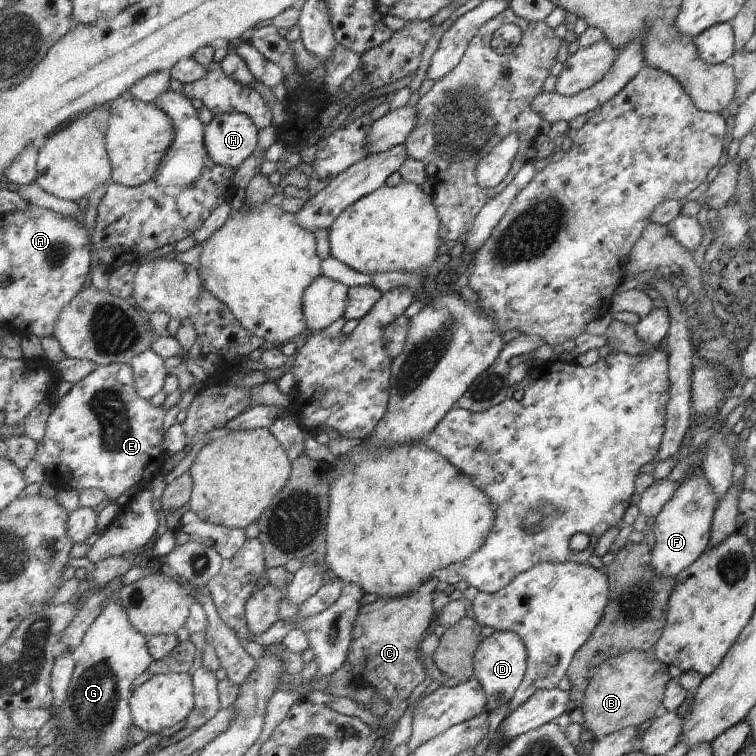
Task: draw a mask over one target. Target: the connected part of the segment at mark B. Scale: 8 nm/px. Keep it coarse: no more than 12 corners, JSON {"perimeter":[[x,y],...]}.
{"perimeter":[[652,652],[592,672],[586,730],[601,739],[657,718],[672,679]]}

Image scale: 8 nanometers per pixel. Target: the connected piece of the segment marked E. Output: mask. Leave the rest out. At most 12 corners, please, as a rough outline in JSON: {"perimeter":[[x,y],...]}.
{"perimeter":[[130,364],[55,401],[47,482],[117,500],[161,474],[167,410]]}

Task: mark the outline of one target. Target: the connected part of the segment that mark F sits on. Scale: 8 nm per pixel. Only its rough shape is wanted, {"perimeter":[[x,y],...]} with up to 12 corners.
{"perimeter":[[699,471],[651,526],[653,570],[677,578],[709,542],[716,494]]}

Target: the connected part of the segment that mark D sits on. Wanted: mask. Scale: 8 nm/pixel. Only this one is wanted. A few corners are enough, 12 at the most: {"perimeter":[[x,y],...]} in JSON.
{"perimeter":[[495,631],[474,658],[488,710],[510,704],[526,679],[528,648]]}

